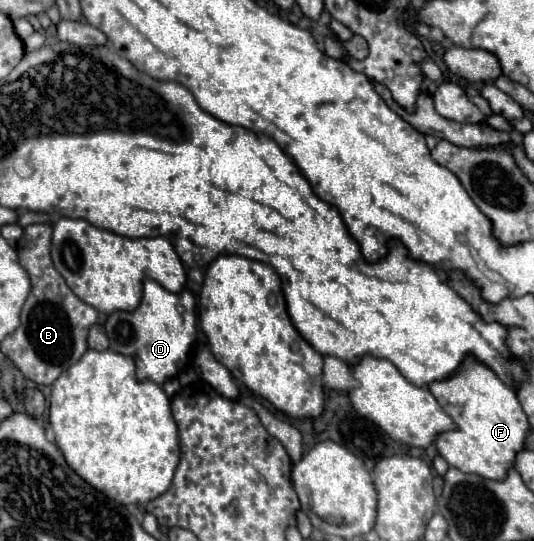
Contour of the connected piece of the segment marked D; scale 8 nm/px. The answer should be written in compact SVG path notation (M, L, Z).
M146 279L144 281L144 297L142 297L138 309L132 313L112 313L108 317L108 321L104 323L104 329L110 339L110 349L120 355L128 355L136 361L138 381L154 381L158 385L164 385L168 379L174 379L188 363L190 347L196 339L196 301L188 289L180 291L180 293L170 293L156 281Z

